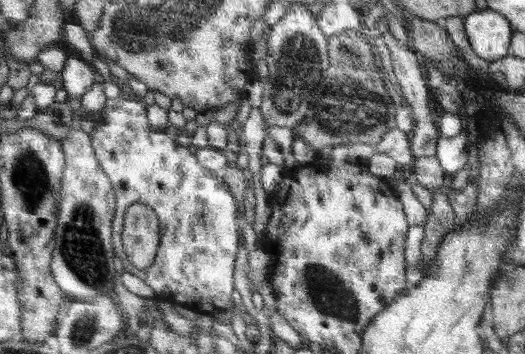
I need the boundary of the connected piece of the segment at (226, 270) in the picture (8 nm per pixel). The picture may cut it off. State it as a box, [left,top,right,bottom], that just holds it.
[91,97,242,314]

